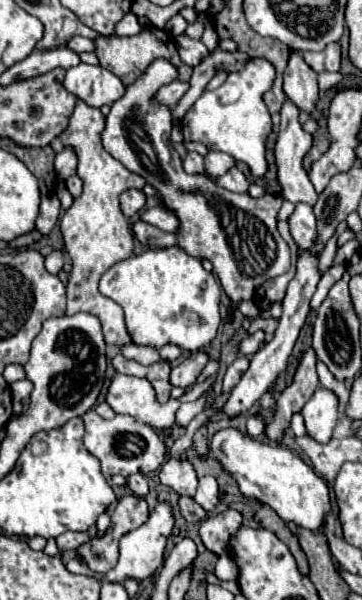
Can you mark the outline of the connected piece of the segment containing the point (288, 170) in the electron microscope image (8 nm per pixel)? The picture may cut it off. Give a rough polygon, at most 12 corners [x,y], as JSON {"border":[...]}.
{"border":[[293,102],[280,110],[275,144],[281,196],[315,204],[317,192],[303,168],[311,134]]}

